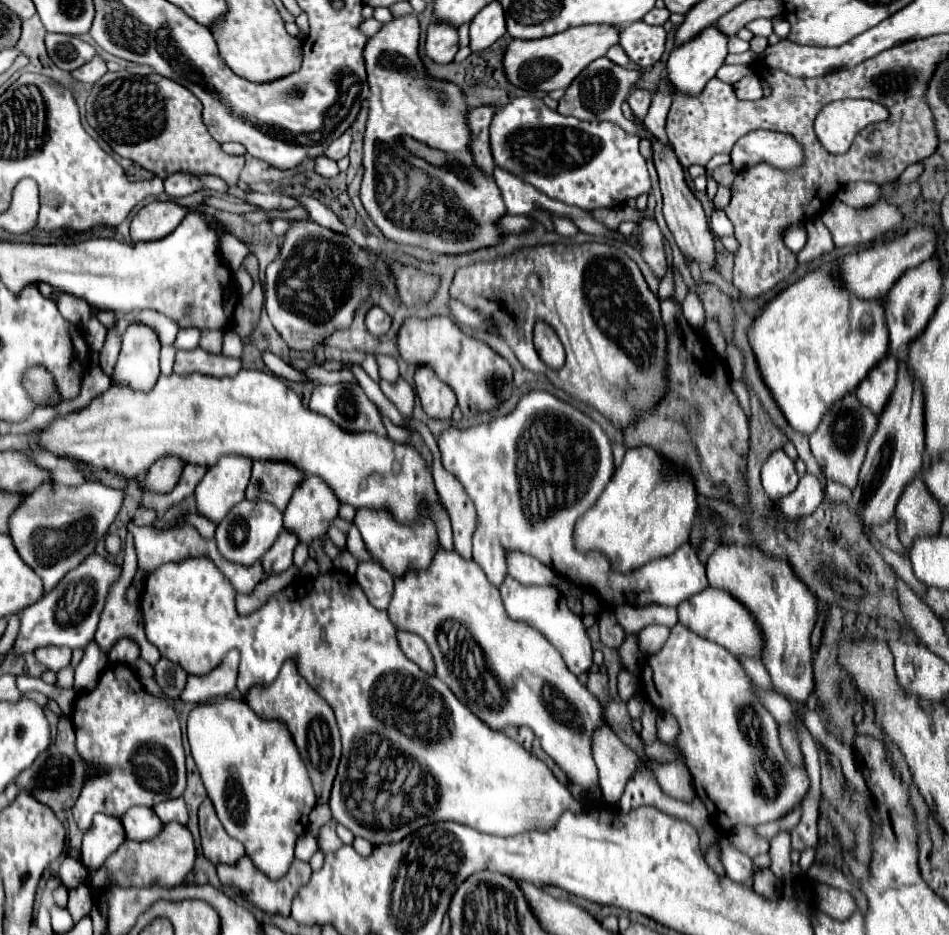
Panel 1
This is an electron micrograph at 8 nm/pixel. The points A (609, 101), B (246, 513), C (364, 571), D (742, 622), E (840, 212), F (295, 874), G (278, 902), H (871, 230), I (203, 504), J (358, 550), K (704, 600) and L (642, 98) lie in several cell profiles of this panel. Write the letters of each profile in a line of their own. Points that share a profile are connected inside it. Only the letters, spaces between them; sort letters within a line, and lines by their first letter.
A
B
C
D K
E H
F G
I
J
L

